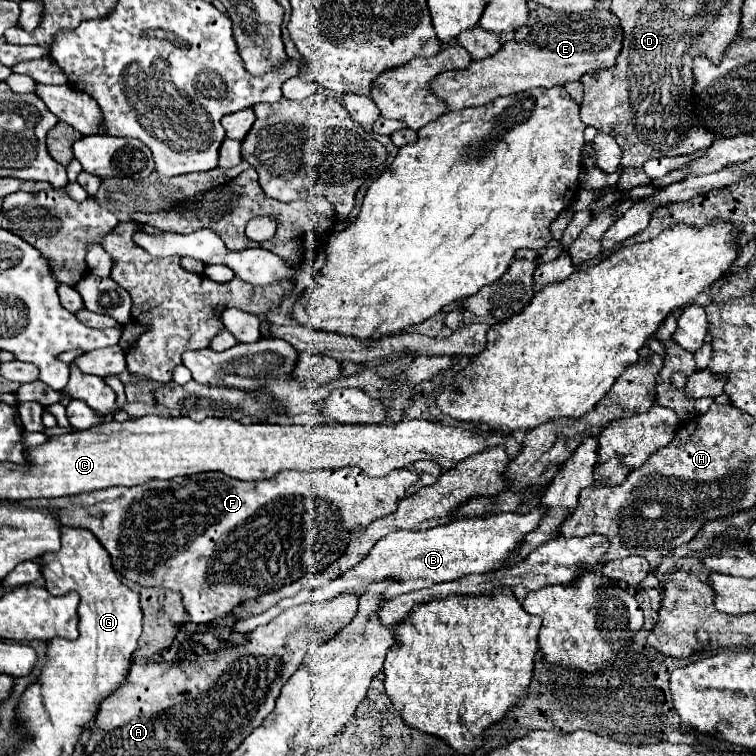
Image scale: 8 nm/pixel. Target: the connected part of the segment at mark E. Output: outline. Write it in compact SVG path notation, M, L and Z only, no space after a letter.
M596 9L596 11L588 11L588 13L580 13L580 15L554 13L548 17L548 23L544 23L544 21L540 23L540 29L532 27L526 41L522 41L522 43L508 41L500 47L500 51L496 55L492 55L484 61L472 61L472 65L464 71L440 73L432 81L432 93L438 99L446 101L448 111L460 111L466 107L480 107L480 105L494 101L500 95L522 93L522 91L528 91L534 87L556 87L556 85L564 85L568 81L578 81L586 73L614 67L620 51L622 51L622 27L620 27L620 19L612 11Z

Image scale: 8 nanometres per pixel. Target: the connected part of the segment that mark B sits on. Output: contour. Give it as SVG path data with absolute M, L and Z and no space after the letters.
M536 507L536 511L530 511L526 515L496 513L496 515L486 517L486 519L464 517L464 519L456 519L454 523L424 529L424 531L394 531L394 533L388 533L388 537L380 539L376 543L376 547L372 547L368 557L364 557L356 567L352 567L350 571L346 571L344 575L340 575L338 579L334 579L326 587L322 587L314 593L312 591L300 591L298 595L282 599L280 603L276 603L274 607L270 607L268 611L260 613L256 617L236 621L234 631L250 633L260 625L270 623L274 617L278 617L284 609L288 609L292 605L326 601L326 599L332 599L332 597L340 595L348 587L380 583L386 577L394 579L394 585L390 585L388 591L386 591L386 597L394 599L396 595L412 593L416 589L426 589L426 587L432 587L434 583L454 581L454 579L460 579L460 577L470 575L470 573L494 571L496 567L506 563L506 557L510 555L510 551L514 551L522 543L524 535L538 527L540 519L544 517L544 511L546 511L546 507Z

